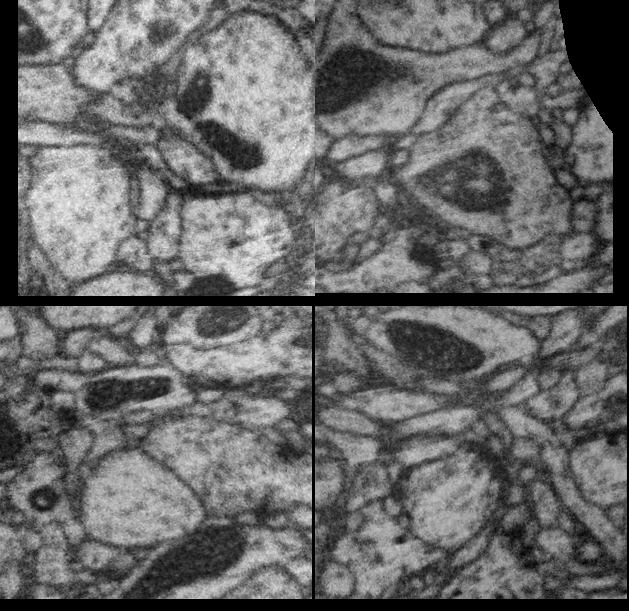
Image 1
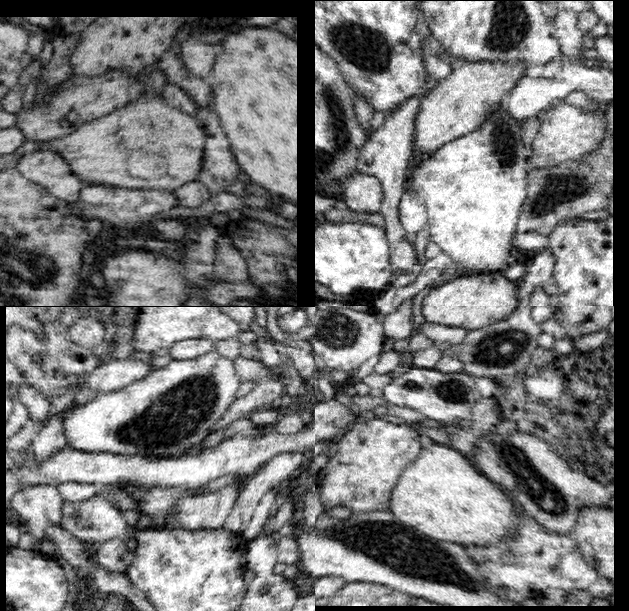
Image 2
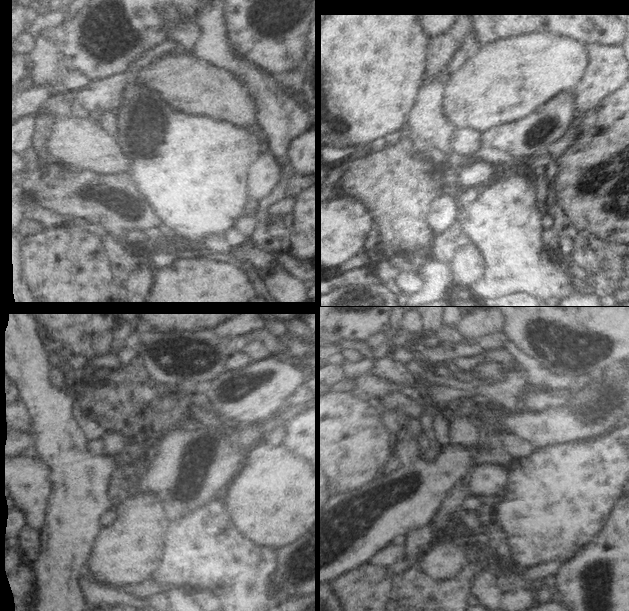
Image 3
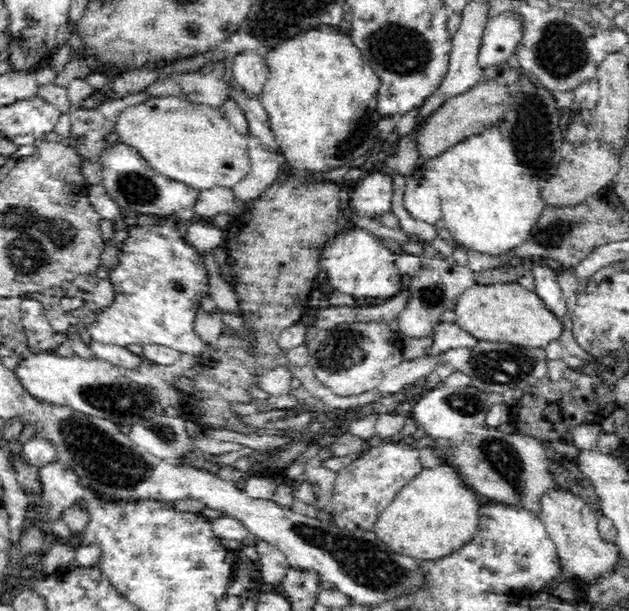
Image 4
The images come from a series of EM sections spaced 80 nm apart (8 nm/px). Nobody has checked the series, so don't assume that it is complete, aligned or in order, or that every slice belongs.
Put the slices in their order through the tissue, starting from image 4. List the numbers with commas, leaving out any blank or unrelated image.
4, 3, 2, 1

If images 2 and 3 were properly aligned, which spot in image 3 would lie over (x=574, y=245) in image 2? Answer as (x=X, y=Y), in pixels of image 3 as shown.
(x=90, y=244)

